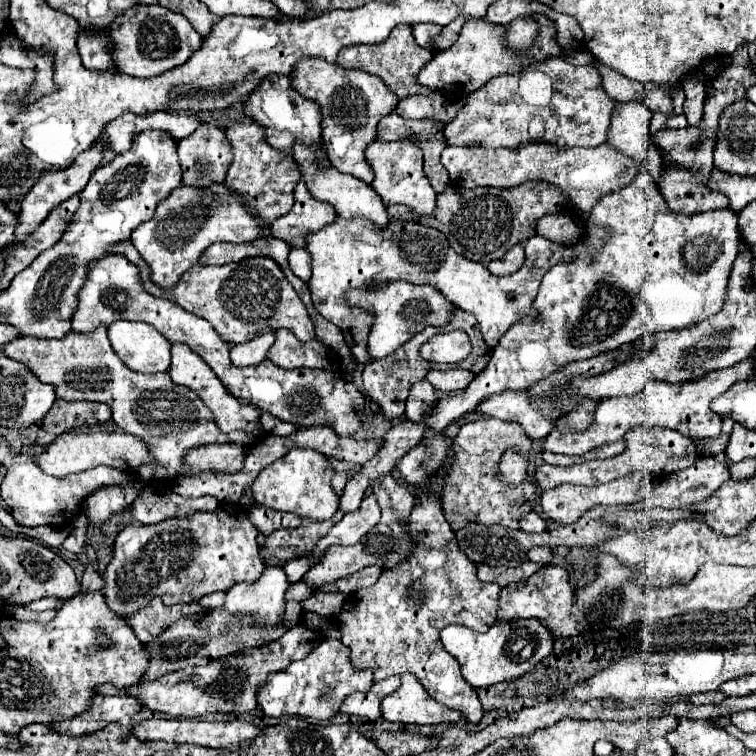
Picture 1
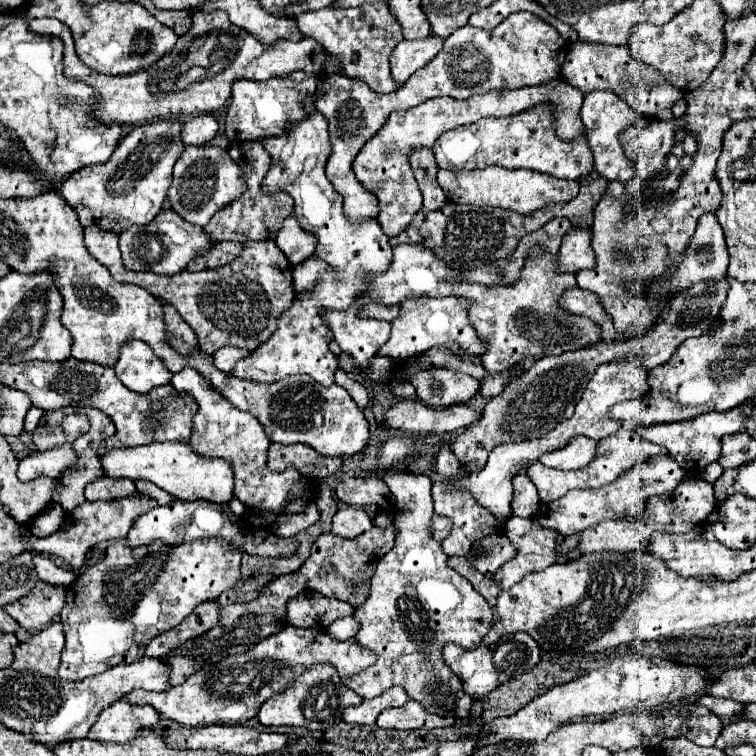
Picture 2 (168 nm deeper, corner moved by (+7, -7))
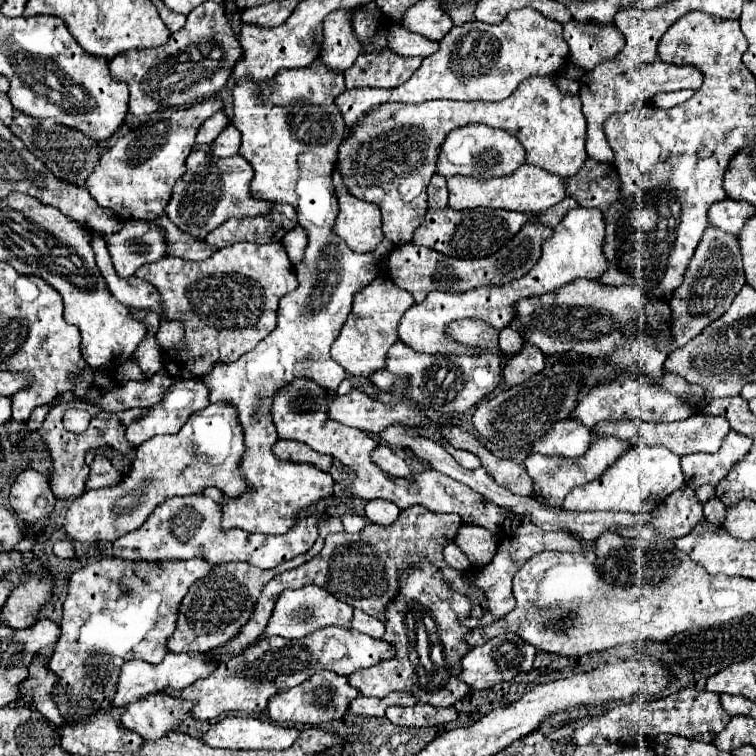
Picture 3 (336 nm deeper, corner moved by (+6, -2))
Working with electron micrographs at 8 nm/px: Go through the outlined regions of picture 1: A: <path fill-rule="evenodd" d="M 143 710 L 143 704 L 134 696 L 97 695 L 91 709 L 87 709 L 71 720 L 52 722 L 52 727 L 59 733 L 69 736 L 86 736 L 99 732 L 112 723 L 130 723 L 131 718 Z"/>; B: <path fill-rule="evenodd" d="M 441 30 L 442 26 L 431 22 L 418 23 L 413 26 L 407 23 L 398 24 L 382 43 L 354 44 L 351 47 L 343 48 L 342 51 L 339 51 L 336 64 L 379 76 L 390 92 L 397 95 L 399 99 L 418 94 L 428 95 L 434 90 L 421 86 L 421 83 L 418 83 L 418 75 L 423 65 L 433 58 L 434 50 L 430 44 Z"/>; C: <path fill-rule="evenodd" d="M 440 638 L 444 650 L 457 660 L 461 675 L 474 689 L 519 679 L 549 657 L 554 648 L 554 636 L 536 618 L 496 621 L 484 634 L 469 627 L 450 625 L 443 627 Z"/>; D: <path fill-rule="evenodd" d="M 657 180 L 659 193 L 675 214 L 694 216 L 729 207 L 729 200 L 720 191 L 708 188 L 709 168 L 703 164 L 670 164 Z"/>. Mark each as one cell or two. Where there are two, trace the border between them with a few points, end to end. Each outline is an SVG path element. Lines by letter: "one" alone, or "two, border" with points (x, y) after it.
A: one
B: two, border (412, 26), (411, 33), (414, 41), (424, 48), (431, 49)
C: one
D: one

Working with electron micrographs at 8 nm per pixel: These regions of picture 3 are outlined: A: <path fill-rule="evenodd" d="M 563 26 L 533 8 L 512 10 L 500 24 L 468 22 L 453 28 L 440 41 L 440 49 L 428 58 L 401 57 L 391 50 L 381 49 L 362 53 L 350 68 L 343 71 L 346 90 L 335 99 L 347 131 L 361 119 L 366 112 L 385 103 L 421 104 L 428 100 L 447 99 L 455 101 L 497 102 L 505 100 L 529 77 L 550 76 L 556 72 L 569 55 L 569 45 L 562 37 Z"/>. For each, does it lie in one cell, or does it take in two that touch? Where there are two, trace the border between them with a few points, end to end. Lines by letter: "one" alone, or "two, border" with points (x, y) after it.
A: two, border (422, 59), (415, 71), (396, 87), (364, 86), (346, 89)

